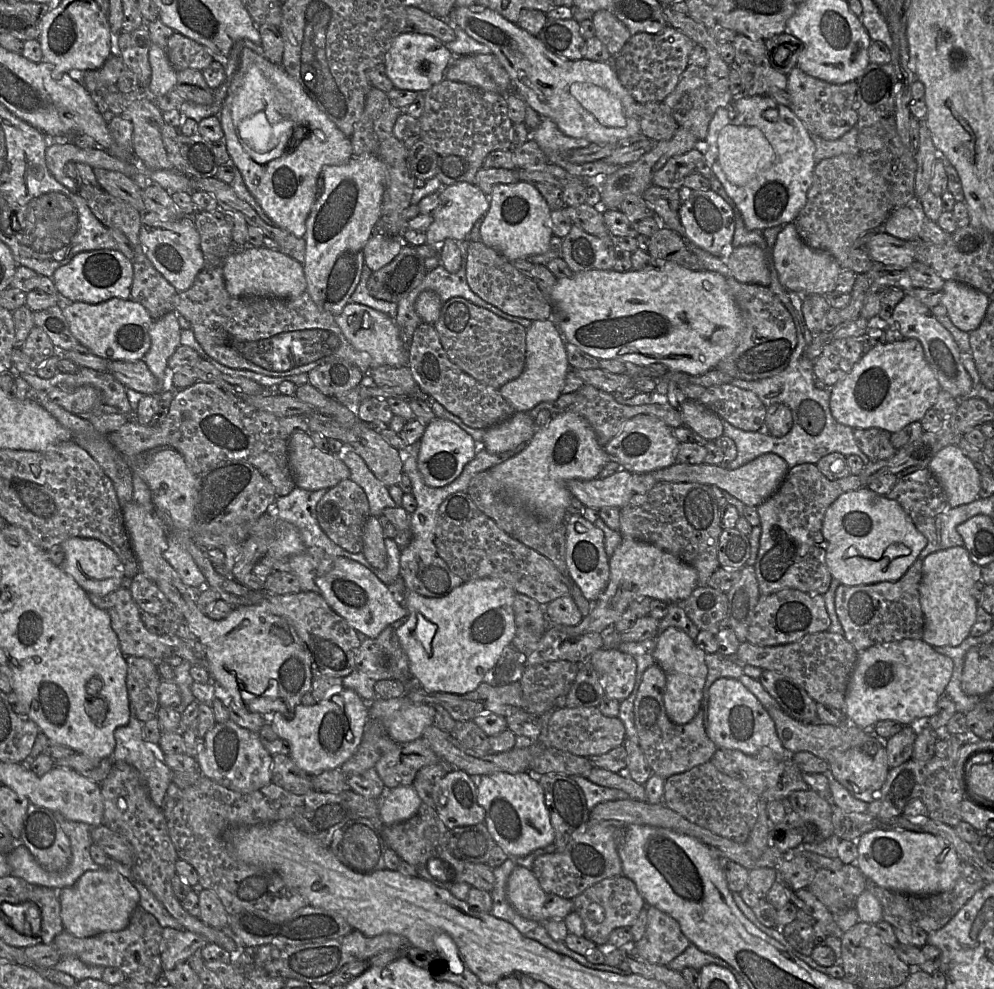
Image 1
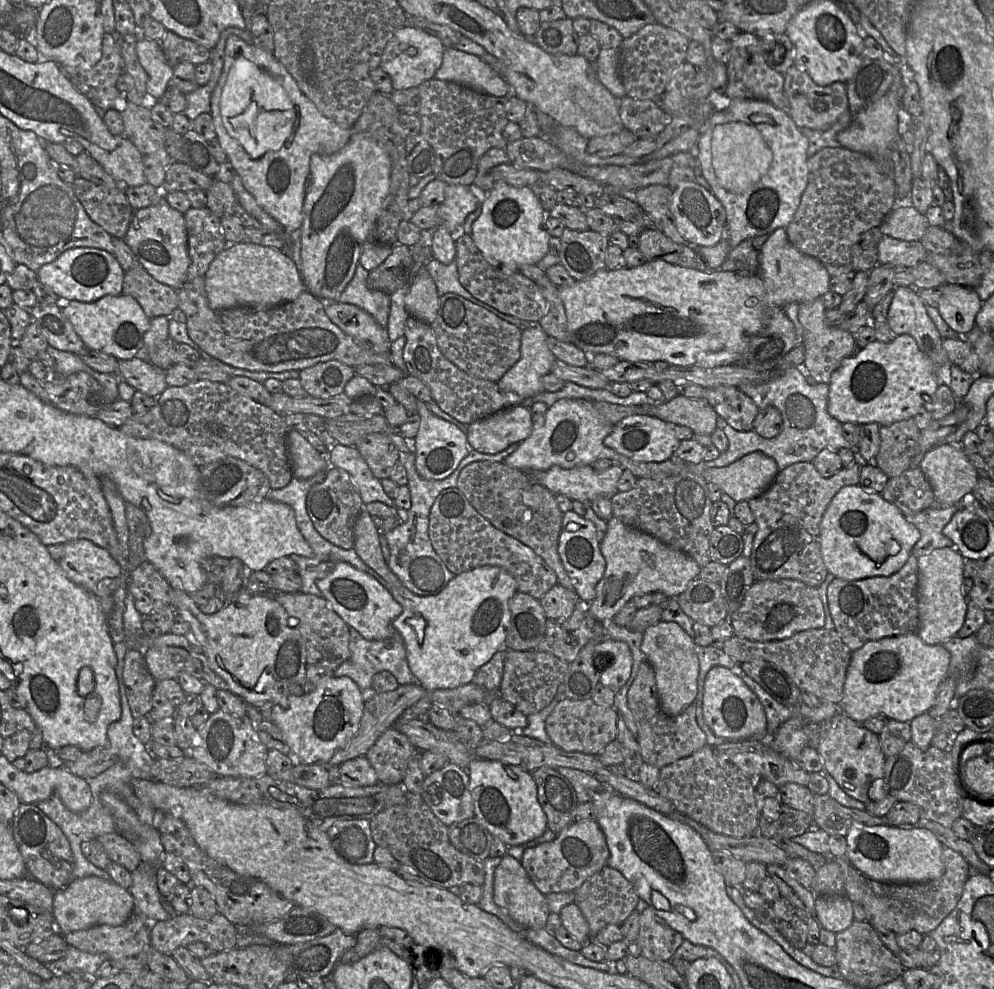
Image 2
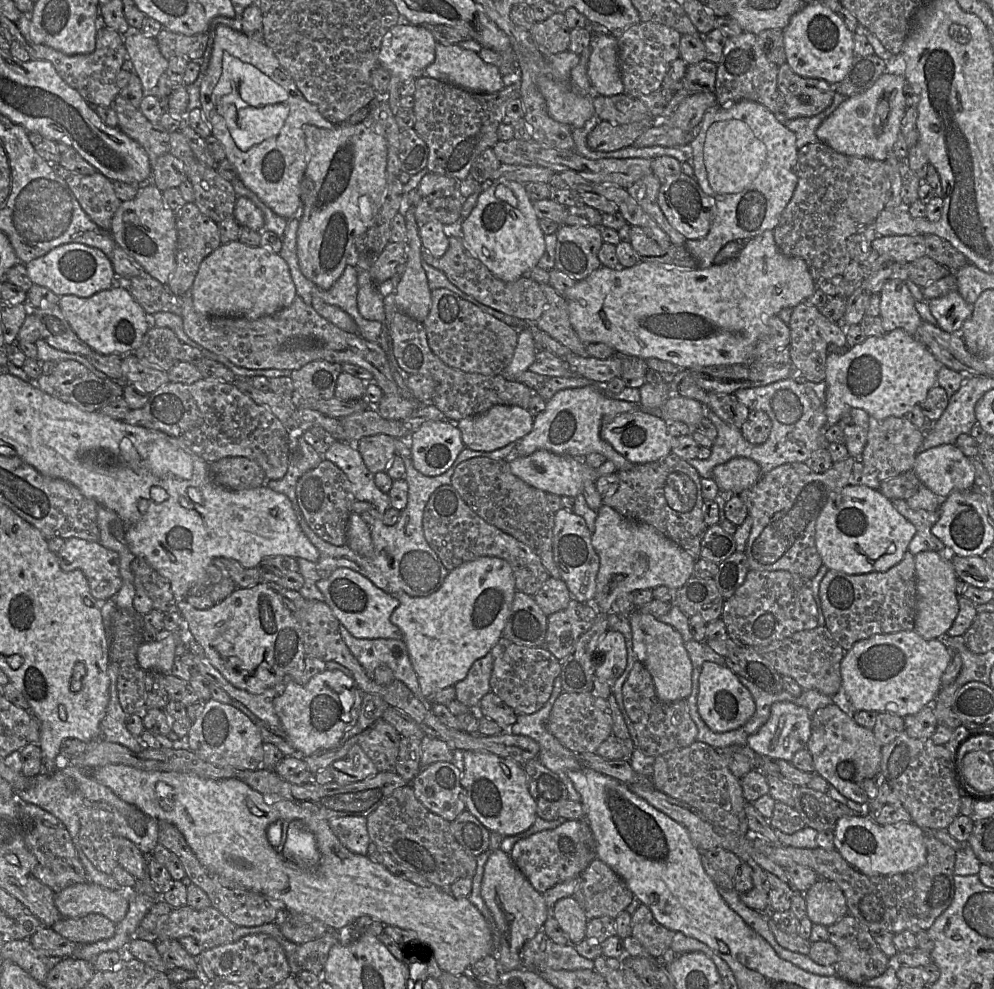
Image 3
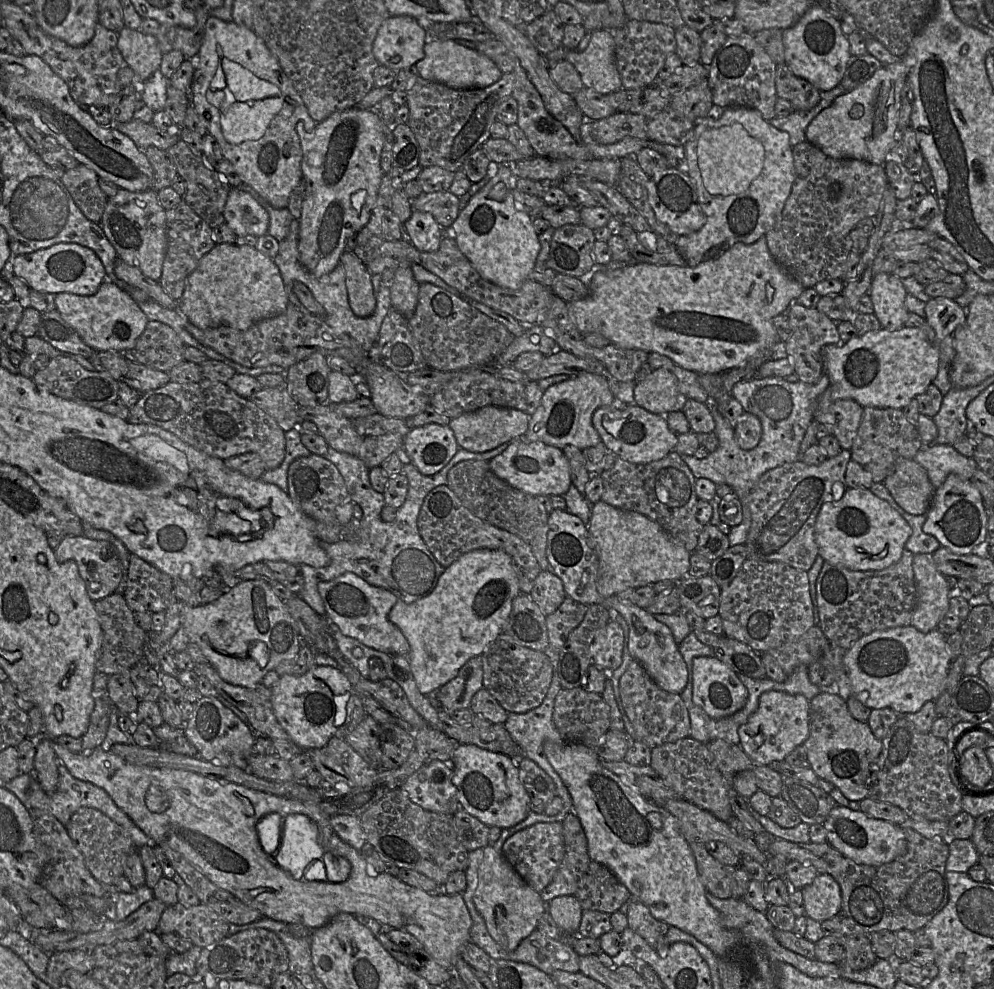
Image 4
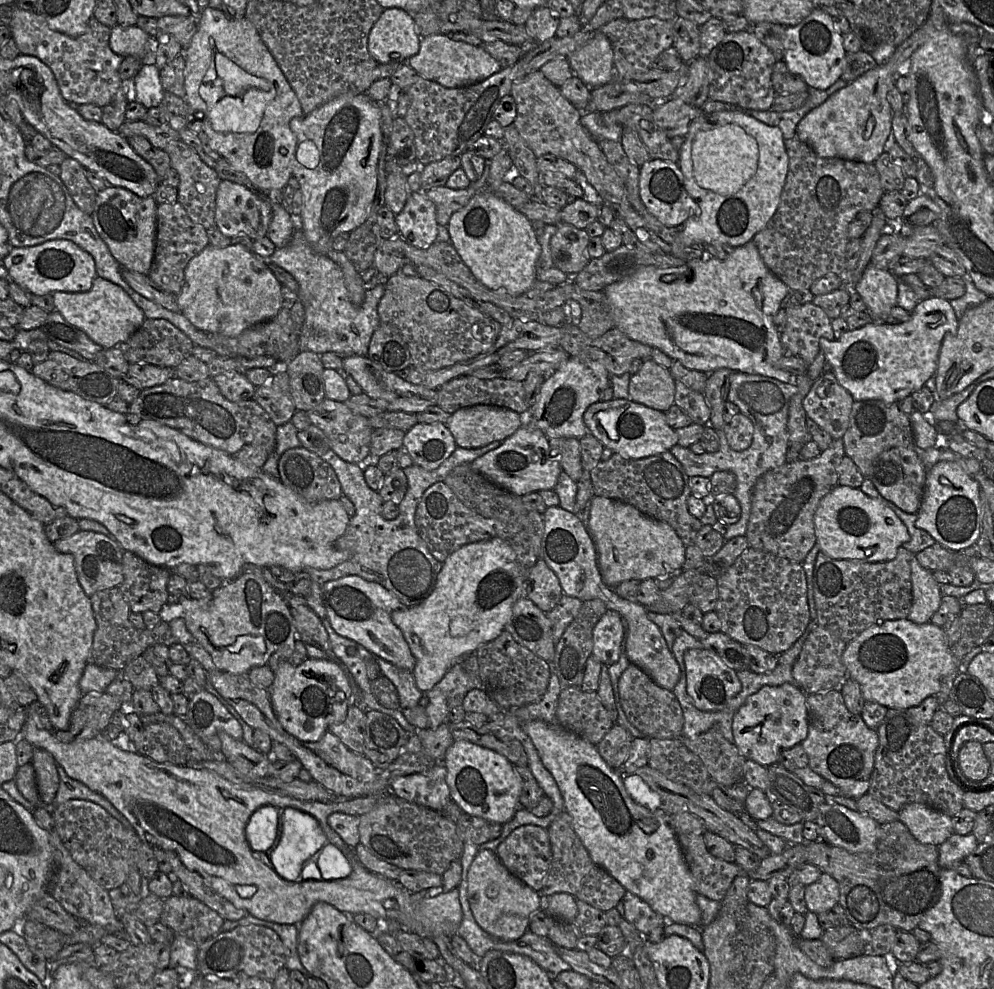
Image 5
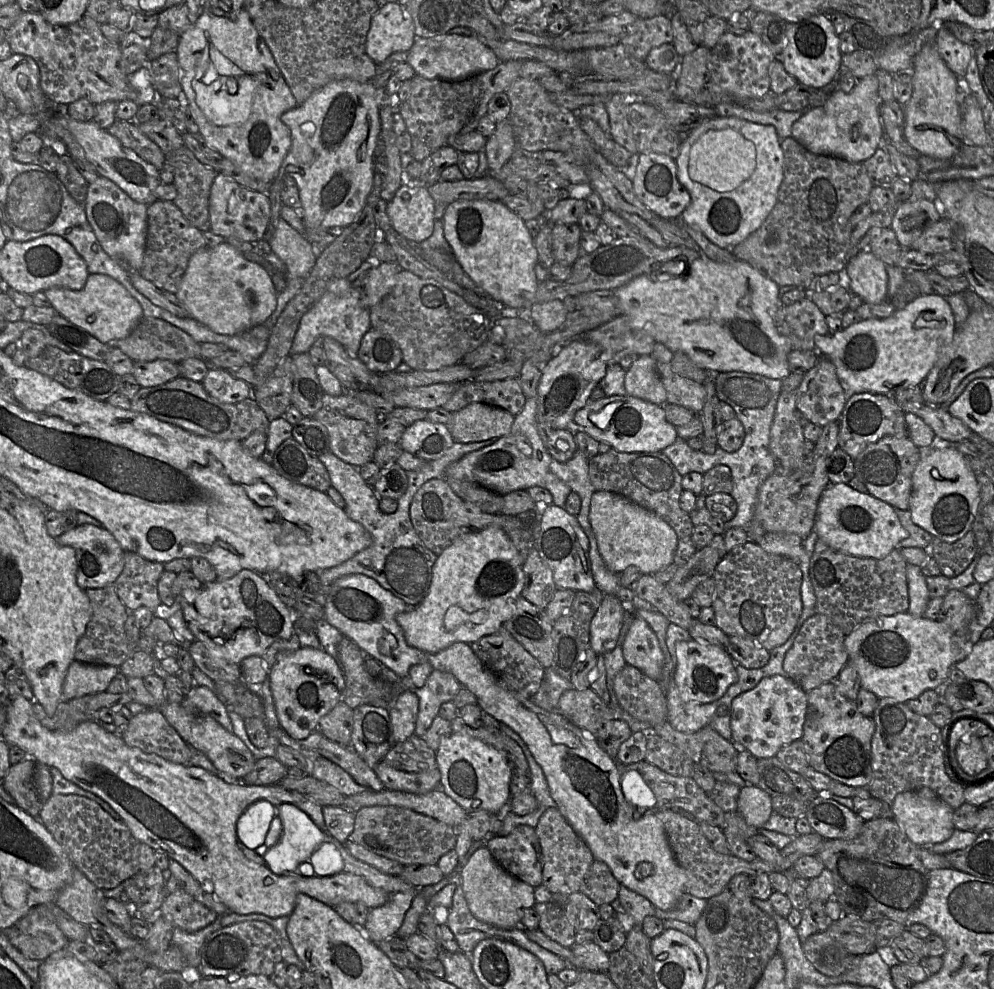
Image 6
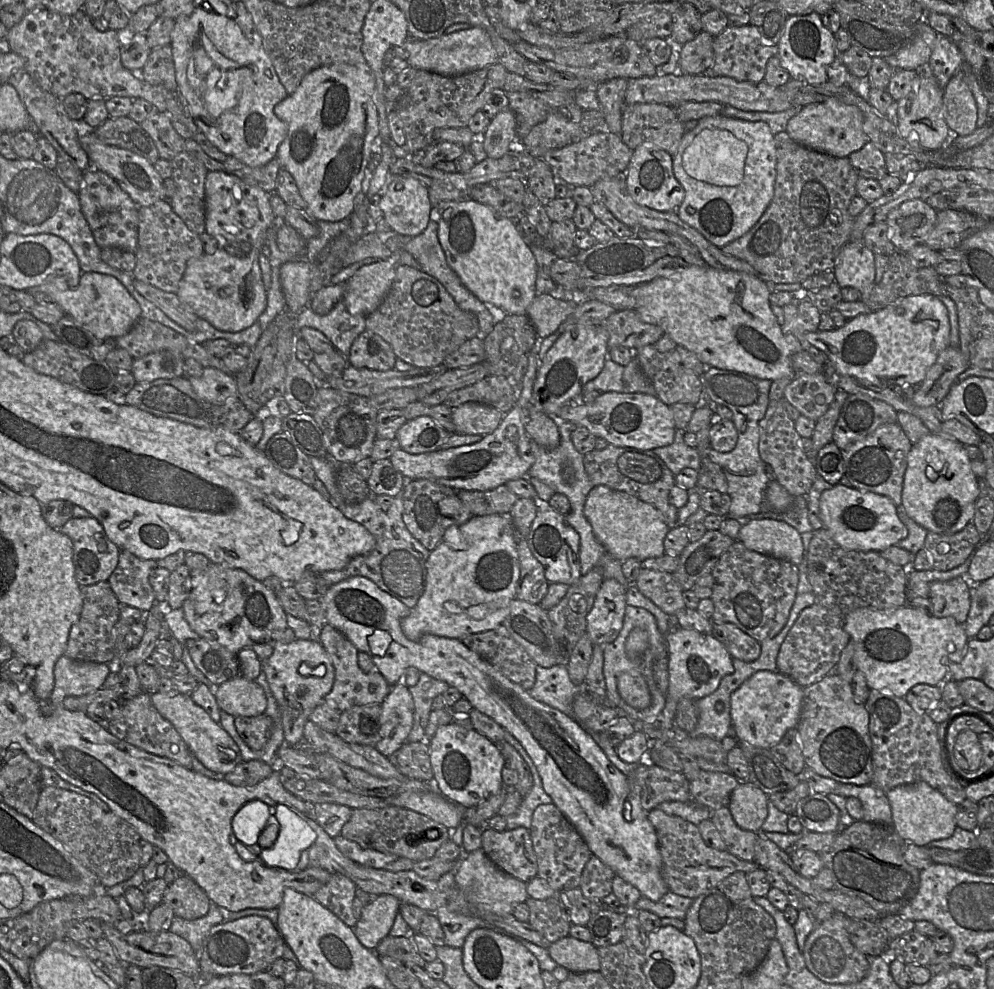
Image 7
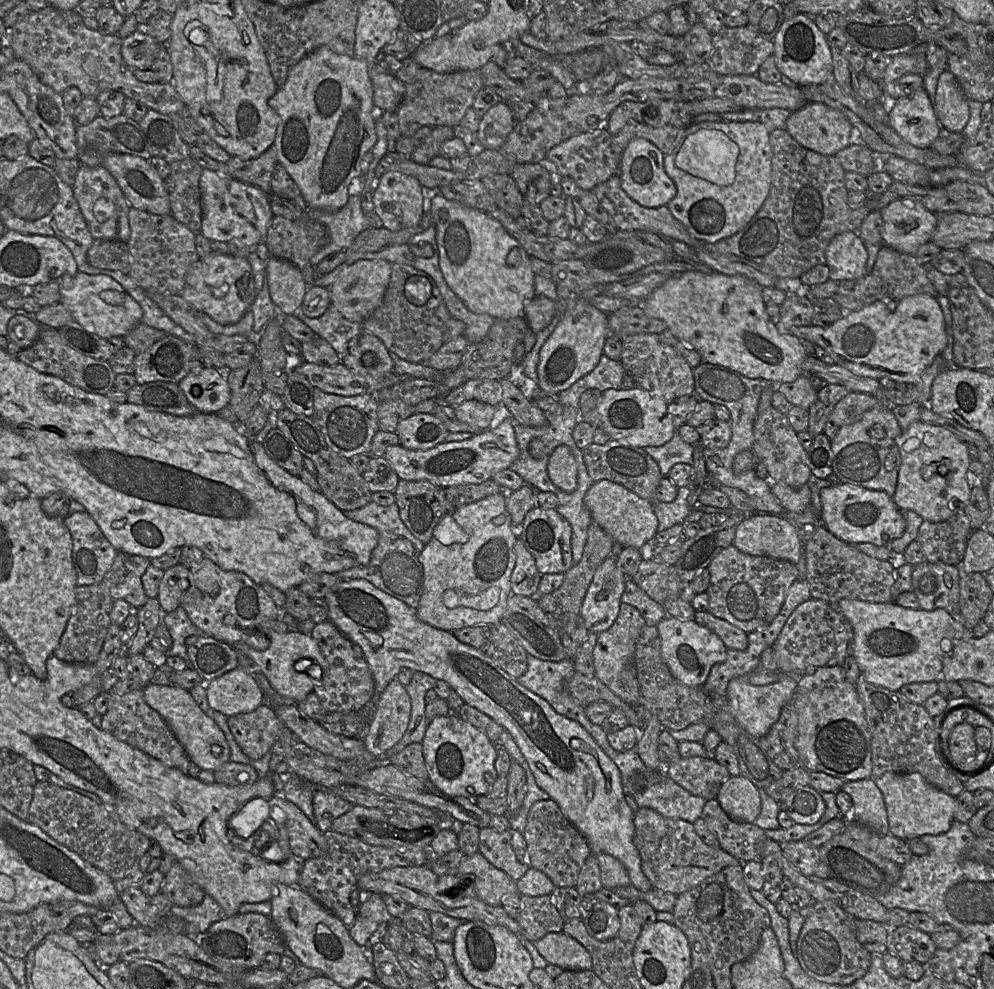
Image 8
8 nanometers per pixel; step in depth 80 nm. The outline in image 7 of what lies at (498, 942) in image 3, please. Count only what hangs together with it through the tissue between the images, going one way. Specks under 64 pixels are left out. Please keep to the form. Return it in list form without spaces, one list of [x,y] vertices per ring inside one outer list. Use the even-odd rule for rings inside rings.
[[[482,849],[473,850],[466,855],[455,875],[455,881],[471,905],[497,914],[511,914],[515,904],[525,903],[529,897],[527,883],[497,867]]]

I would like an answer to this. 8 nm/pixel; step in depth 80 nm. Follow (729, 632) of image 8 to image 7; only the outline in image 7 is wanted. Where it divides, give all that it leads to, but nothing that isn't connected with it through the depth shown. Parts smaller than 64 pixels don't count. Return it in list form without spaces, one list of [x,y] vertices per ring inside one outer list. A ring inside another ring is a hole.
[[[712,622],[712,635],[725,645],[733,658],[752,662],[761,654],[760,642],[732,623]]]

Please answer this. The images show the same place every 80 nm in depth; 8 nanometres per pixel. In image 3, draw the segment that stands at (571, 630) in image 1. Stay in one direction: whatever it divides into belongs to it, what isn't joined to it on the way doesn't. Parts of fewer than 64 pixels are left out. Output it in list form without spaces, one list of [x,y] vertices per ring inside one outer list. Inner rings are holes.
[[[604,503],[597,511],[591,543],[600,559],[592,604],[604,613],[612,612],[615,601],[624,594],[661,585],[677,590],[694,577],[691,554],[654,527],[625,518]]]

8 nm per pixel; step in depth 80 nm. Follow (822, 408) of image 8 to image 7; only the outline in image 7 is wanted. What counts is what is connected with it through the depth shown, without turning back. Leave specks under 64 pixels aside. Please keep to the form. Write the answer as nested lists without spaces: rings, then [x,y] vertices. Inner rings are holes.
[[[837,389],[835,398],[826,413],[815,421],[815,429],[812,435],[813,448],[808,453],[808,458],[812,463],[817,452],[823,446],[833,441],[833,430],[839,418],[841,407],[848,395],[843,389]]]

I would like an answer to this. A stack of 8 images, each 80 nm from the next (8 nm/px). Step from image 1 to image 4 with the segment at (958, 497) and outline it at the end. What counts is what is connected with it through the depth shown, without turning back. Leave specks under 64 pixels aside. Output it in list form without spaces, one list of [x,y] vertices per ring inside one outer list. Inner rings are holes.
[[[953,445],[923,446],[914,460],[926,470],[934,489],[939,488],[950,474],[970,480],[978,468],[973,458],[960,454]]]

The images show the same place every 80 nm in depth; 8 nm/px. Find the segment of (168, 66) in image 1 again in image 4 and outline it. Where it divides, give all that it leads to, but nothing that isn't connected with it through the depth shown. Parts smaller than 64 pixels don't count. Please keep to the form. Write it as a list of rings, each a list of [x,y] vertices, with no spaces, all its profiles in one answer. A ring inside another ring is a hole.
[[[124,27],[119,33],[118,48],[126,64],[132,68],[139,81],[149,79],[160,68],[163,53],[155,36],[143,33],[140,29]]]

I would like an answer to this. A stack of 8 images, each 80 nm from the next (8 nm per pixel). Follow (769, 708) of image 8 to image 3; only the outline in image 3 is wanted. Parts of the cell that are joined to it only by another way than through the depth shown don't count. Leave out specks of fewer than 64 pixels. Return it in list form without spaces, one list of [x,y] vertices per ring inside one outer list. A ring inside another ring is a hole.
[[[788,701],[775,702],[771,706],[771,714],[767,722],[759,728],[759,730],[748,736],[747,745],[758,754],[791,761],[794,754],[805,748],[811,736],[811,716],[807,709]]]

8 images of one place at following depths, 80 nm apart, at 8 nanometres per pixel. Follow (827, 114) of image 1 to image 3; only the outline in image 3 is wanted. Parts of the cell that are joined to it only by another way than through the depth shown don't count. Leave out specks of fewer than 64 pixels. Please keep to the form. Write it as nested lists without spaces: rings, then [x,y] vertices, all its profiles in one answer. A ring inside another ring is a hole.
[[[787,63],[778,67],[777,88],[787,103],[787,119],[812,117],[823,112],[836,93],[835,85],[800,76]]]

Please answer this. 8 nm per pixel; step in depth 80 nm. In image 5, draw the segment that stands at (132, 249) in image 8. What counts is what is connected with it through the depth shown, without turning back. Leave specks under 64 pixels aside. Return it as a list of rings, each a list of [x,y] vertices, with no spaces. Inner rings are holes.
[[[180,203],[158,205],[155,250],[149,278],[163,290],[178,296],[189,262],[208,245],[207,230],[194,222]]]

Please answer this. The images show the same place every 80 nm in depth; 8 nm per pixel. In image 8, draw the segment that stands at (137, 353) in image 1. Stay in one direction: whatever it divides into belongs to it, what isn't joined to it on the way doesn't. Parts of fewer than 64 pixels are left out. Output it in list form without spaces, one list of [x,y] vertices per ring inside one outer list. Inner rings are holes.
[[[78,271],[71,276],[63,274],[56,279],[60,286],[61,302],[71,313],[73,320],[85,327],[90,332],[102,338],[124,337],[142,320],[143,310],[115,279],[108,275],[90,275]],[[104,290],[115,290],[121,294],[122,302],[118,305],[111,305],[100,298]]]

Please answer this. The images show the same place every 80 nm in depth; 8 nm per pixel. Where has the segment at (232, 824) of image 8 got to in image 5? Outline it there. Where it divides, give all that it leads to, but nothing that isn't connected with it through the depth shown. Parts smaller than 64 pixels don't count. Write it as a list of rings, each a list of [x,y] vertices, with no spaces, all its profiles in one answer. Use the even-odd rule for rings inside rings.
[[[270,805],[254,811],[245,828],[247,841],[253,851],[269,853],[275,843],[280,817],[281,810]]]

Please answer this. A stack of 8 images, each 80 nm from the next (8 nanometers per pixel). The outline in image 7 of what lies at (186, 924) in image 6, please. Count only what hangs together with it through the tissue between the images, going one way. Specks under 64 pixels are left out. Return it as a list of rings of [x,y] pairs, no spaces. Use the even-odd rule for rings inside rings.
[[[182,873],[167,886],[162,903],[168,905],[175,916],[194,920],[207,914],[211,900],[192,878]]]

